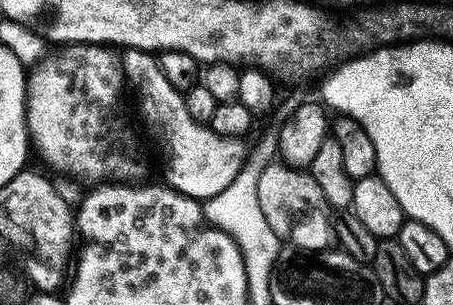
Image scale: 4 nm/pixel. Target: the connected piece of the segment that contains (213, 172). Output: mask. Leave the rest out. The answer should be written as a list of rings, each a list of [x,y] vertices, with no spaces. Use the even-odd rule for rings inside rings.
[[[136,49],[126,50],[123,55],[123,70],[128,86],[134,87],[141,98],[142,113],[155,126],[161,127],[165,134],[165,147],[169,150],[168,186],[198,201],[215,197],[215,193],[223,193],[223,189],[227,189],[227,185],[231,185],[231,181],[235,181],[235,177],[243,169],[247,158],[244,142],[241,139],[228,139],[208,129],[203,130],[202,124],[194,121],[187,113],[184,94],[176,91],[171,81],[163,77],[156,54]]]

